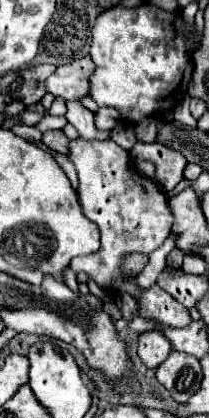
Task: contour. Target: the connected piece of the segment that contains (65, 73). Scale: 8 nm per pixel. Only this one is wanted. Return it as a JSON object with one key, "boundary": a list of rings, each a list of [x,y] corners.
{"boundary":[[[90,56],[59,66],[47,78],[47,92],[51,92],[53,96],[63,96],[65,100],[81,100],[89,96],[91,90],[89,78],[93,72],[95,72],[95,64]]]}

